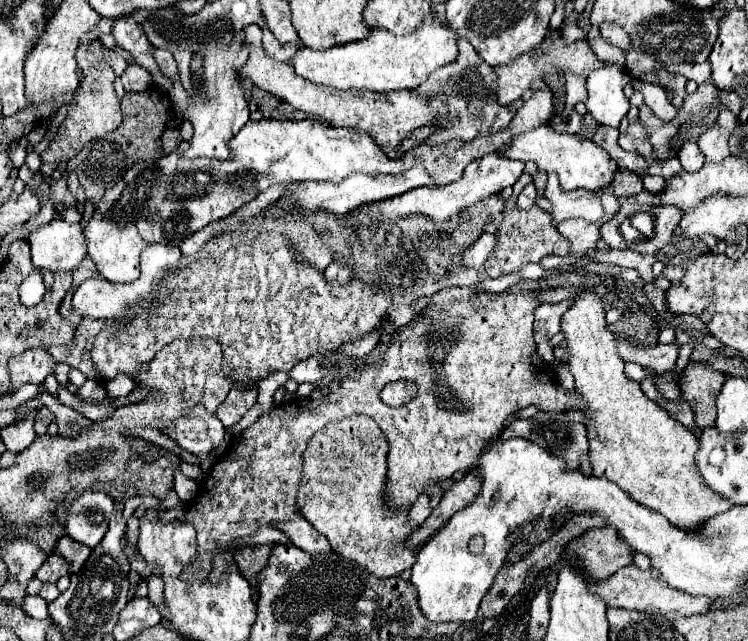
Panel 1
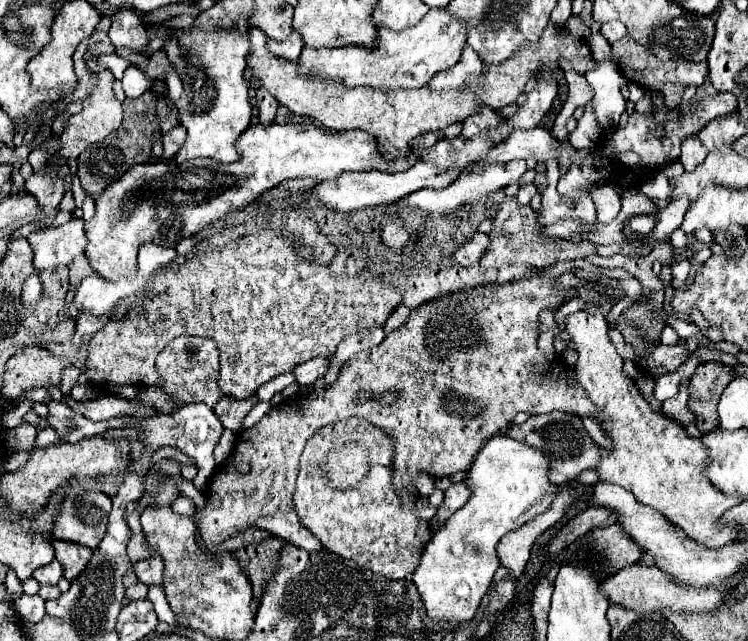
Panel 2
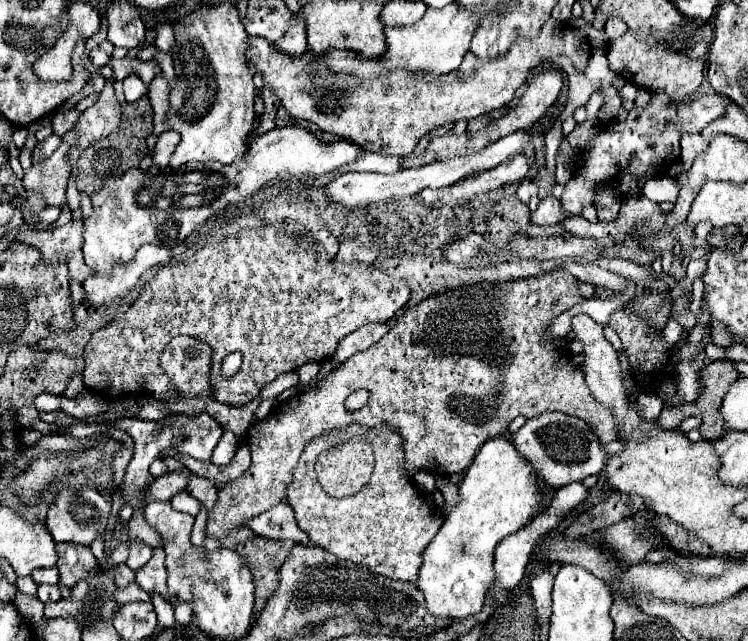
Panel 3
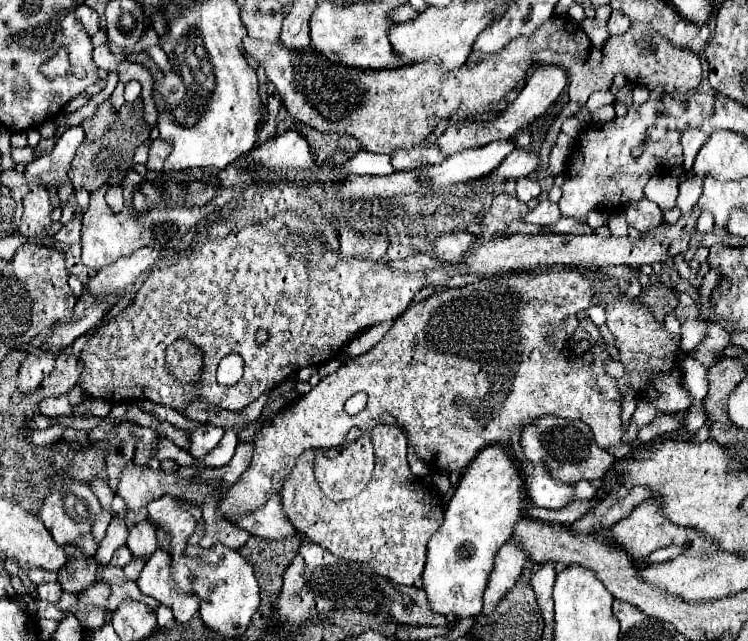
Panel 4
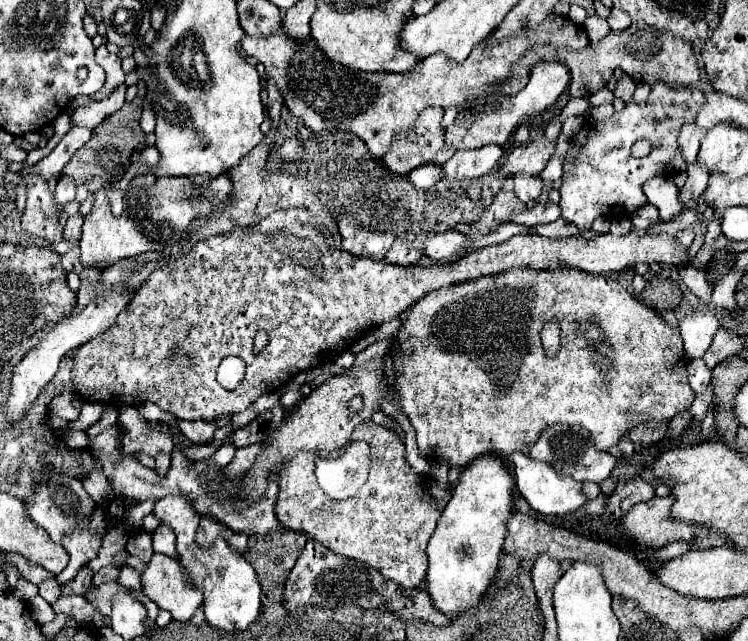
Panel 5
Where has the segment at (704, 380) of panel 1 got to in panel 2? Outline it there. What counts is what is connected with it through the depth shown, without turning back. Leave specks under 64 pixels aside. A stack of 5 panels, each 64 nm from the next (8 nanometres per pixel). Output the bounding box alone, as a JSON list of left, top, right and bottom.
[688,362,732,434]

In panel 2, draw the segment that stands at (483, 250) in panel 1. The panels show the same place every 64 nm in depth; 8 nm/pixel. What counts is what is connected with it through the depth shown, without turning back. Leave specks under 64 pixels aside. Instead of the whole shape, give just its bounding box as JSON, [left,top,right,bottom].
[454,234,490,266]

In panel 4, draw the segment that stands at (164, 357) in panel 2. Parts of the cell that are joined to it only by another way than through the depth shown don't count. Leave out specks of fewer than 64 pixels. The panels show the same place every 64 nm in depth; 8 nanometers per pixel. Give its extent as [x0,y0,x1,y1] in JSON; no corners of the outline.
[166,340,204,384]

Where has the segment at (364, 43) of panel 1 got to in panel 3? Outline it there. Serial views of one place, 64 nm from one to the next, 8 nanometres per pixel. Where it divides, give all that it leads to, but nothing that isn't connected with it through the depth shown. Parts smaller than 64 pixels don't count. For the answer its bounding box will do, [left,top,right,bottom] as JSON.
[322,4,478,78]

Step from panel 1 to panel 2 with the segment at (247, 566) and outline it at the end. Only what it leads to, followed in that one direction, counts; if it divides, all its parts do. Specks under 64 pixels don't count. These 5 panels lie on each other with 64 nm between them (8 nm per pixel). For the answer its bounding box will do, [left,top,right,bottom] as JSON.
[234,538,284,602]

